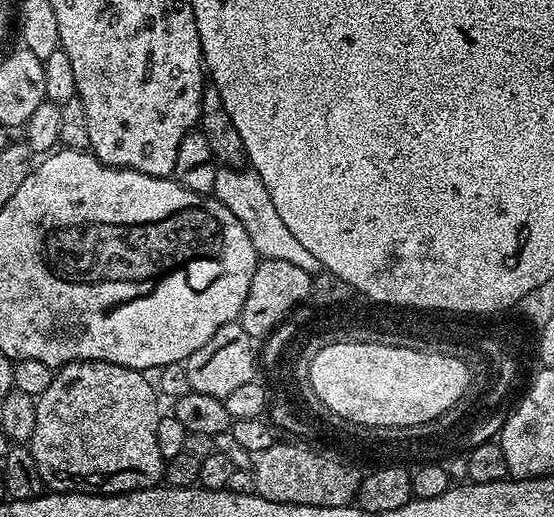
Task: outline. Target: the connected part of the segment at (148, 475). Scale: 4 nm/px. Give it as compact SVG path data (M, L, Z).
M70 361L68 365L60 365L54 370L49 387L37 398L37 424L33 427L33 435L29 448L33 451L33 459L37 459L37 471L41 471L41 479L48 490L57 493L132 493L138 489L154 489L164 480L163 466L165 459L161 455L161 447L157 447L157 423L161 416L159 410L160 394L156 386L147 382L146 372L121 367L108 361Z

